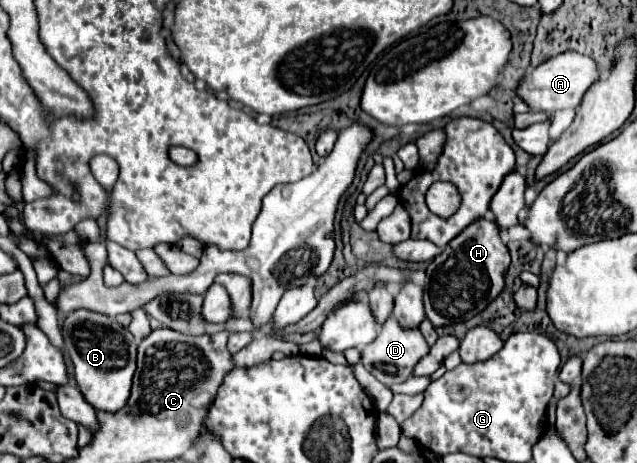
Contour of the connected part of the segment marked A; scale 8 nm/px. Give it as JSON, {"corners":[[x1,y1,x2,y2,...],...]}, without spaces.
{"corners":[[561,53,557,57,551,57,549,61,543,61,537,65,529,77,521,79,515,87,515,93,521,101,525,101,531,109,537,111,561,111,561,109,577,109,581,103,583,93,589,89,593,81,599,79,599,71,595,61,591,57,581,55,581,53]]}

